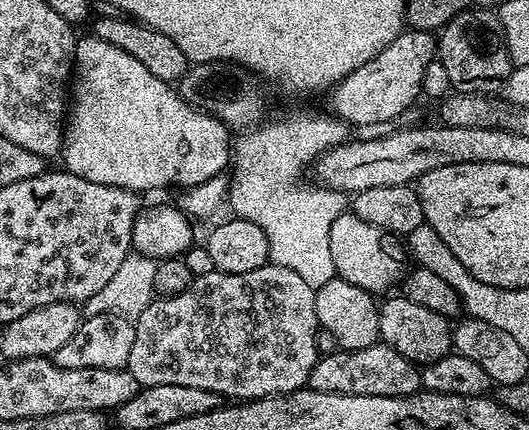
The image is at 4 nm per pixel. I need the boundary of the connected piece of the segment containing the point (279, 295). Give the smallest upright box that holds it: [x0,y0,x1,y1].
[126,266,321,401]

